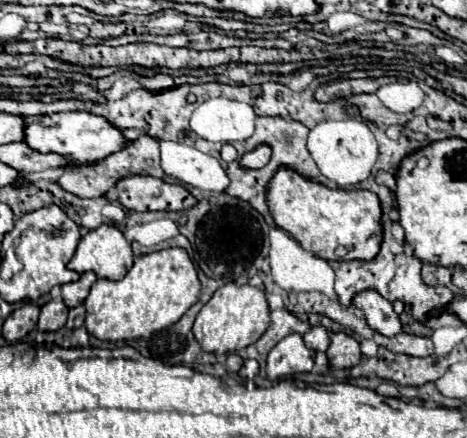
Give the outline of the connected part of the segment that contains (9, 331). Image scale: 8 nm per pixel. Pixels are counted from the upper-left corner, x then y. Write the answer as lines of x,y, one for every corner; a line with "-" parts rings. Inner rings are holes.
24,304
22,308
14,310
6,318
4,328
2,328
2,336
8,342
18,342
20,338
24,338
36,326
38,316
40,316
40,308
36,304

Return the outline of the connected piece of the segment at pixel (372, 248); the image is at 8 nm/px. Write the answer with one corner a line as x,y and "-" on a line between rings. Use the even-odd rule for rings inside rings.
280,166
268,182
266,202
268,202
268,210
270,210
276,226
282,228
284,232
288,232
304,250
312,252
318,258
324,258
324,260
372,260
380,250
380,242
382,242
380,200
370,190
342,190
342,188
332,190
324,184
304,178
300,172
292,170
288,166
-
336,248
346,250
344,258
336,254

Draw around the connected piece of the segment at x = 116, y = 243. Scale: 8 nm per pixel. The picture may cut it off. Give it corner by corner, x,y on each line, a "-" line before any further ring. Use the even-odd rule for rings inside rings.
100,226
90,230
78,244
74,258
68,262
70,270
78,274
96,272
98,278
122,280
132,268
134,254
130,242
116,226

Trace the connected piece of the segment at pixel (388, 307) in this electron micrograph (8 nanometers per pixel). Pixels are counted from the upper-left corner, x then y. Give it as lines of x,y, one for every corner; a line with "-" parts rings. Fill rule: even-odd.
362,290
352,298
352,306
364,312
368,326
382,336
396,336
402,332
402,324
392,304
380,296
376,290

